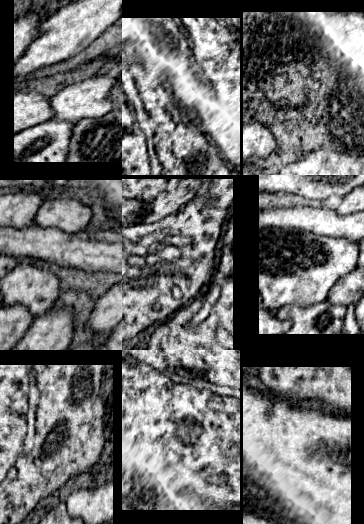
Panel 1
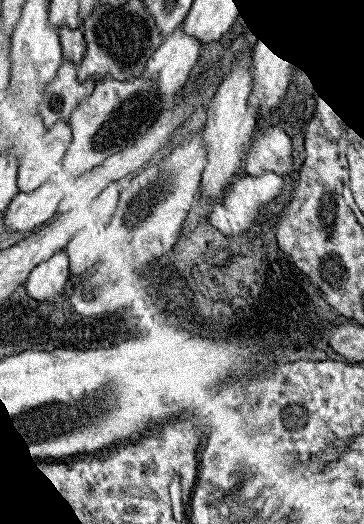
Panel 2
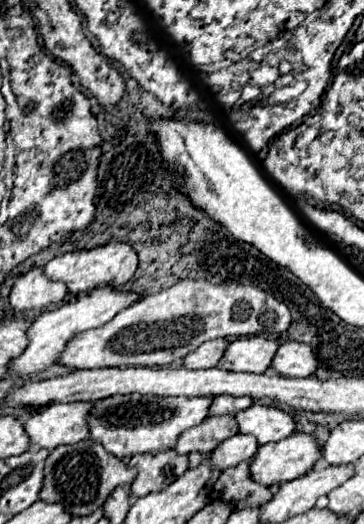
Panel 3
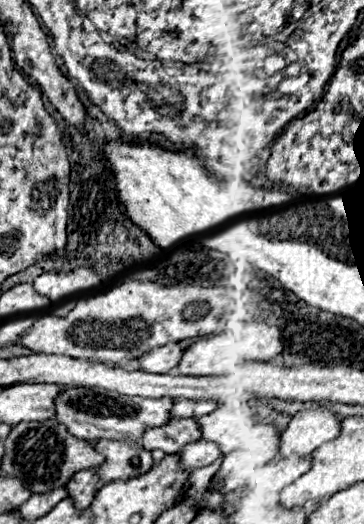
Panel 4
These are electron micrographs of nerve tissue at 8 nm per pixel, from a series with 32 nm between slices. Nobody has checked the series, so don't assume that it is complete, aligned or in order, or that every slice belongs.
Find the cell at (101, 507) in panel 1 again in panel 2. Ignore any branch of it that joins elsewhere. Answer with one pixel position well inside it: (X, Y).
(234, 214)

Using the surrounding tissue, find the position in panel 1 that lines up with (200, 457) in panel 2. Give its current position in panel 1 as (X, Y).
(164, 318)

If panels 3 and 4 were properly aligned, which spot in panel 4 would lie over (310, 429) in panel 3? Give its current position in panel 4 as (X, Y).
(267, 420)

